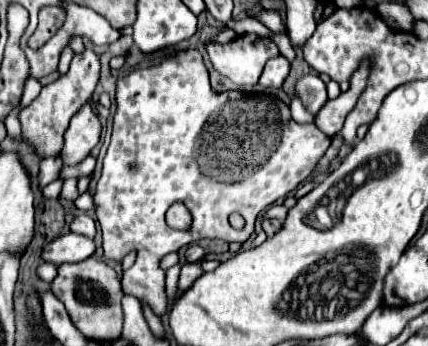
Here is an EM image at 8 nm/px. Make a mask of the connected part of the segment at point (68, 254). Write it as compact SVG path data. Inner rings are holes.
M63 234L59 238L55 238L53 242L49 242L43 252L41 258L45 262L51 262L55 266L61 266L65 262L81 262L85 258L89 258L95 252L95 244L91 238L83 238L79 234Z

